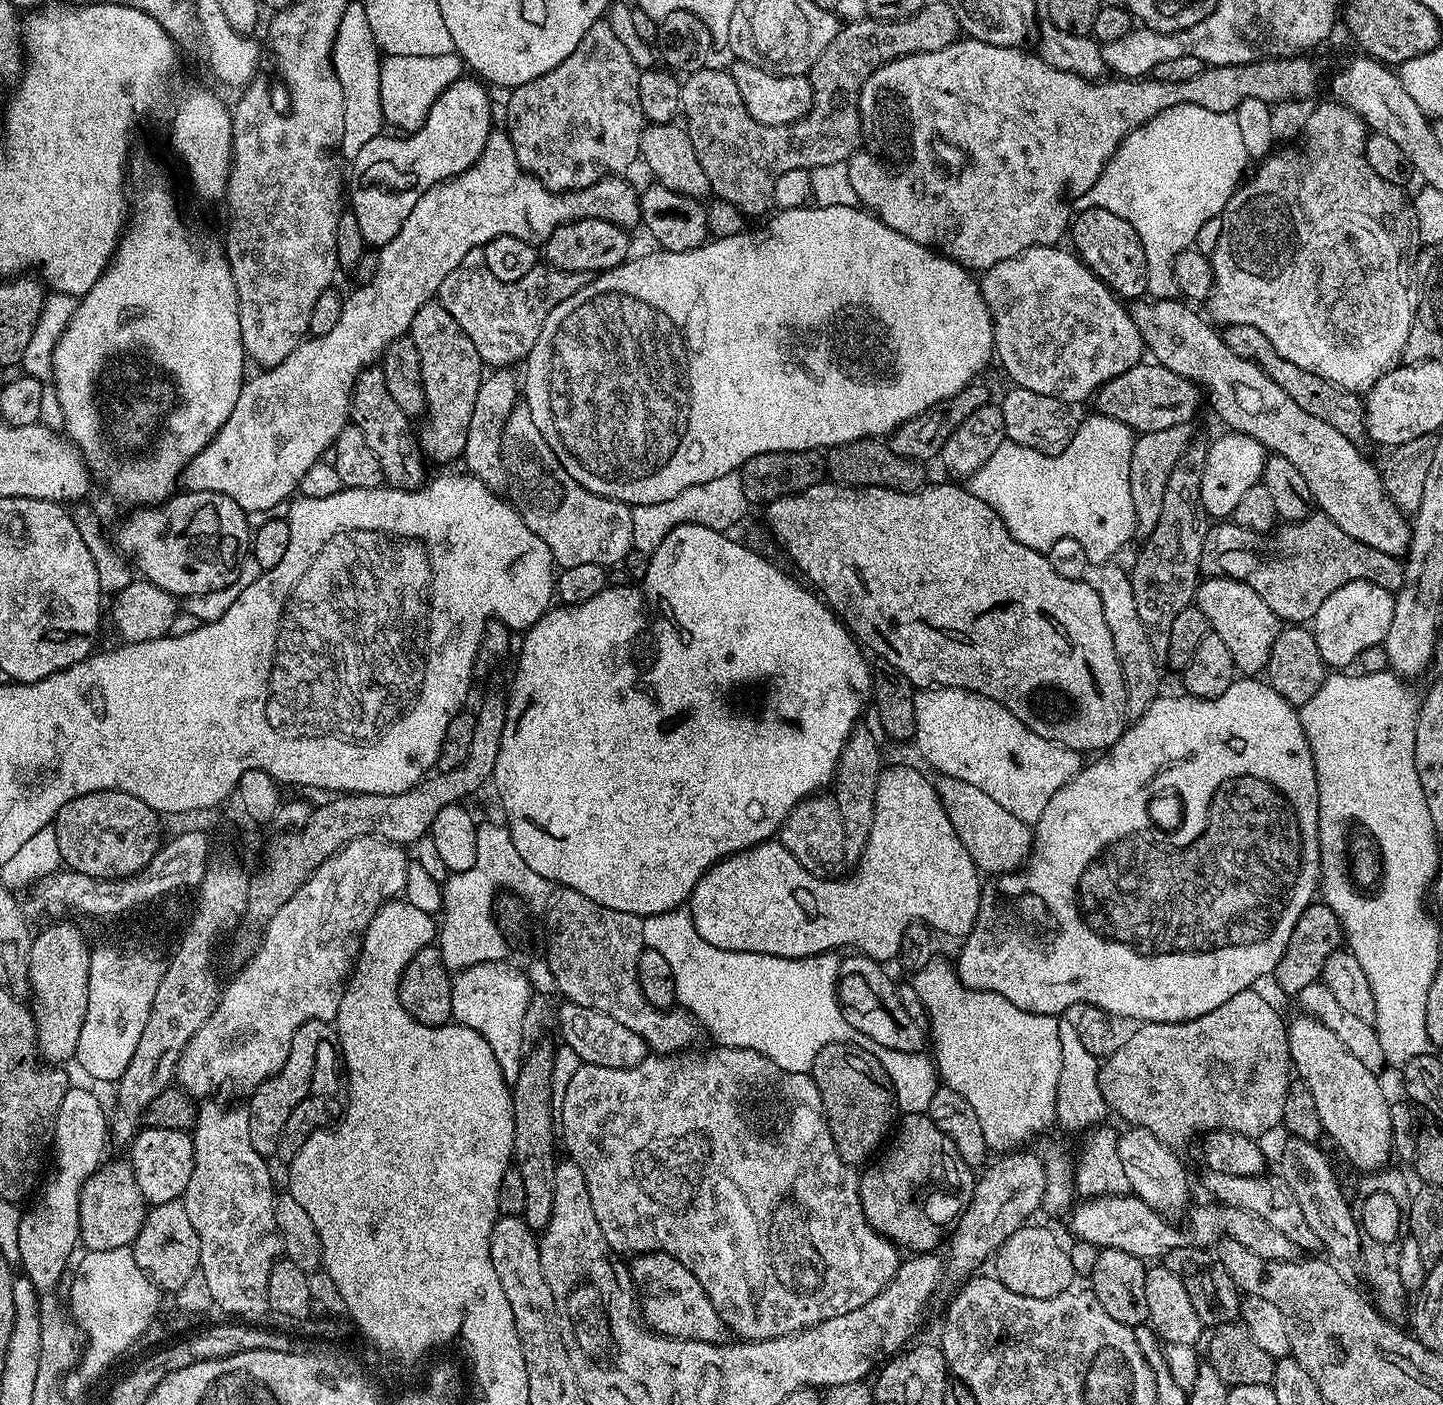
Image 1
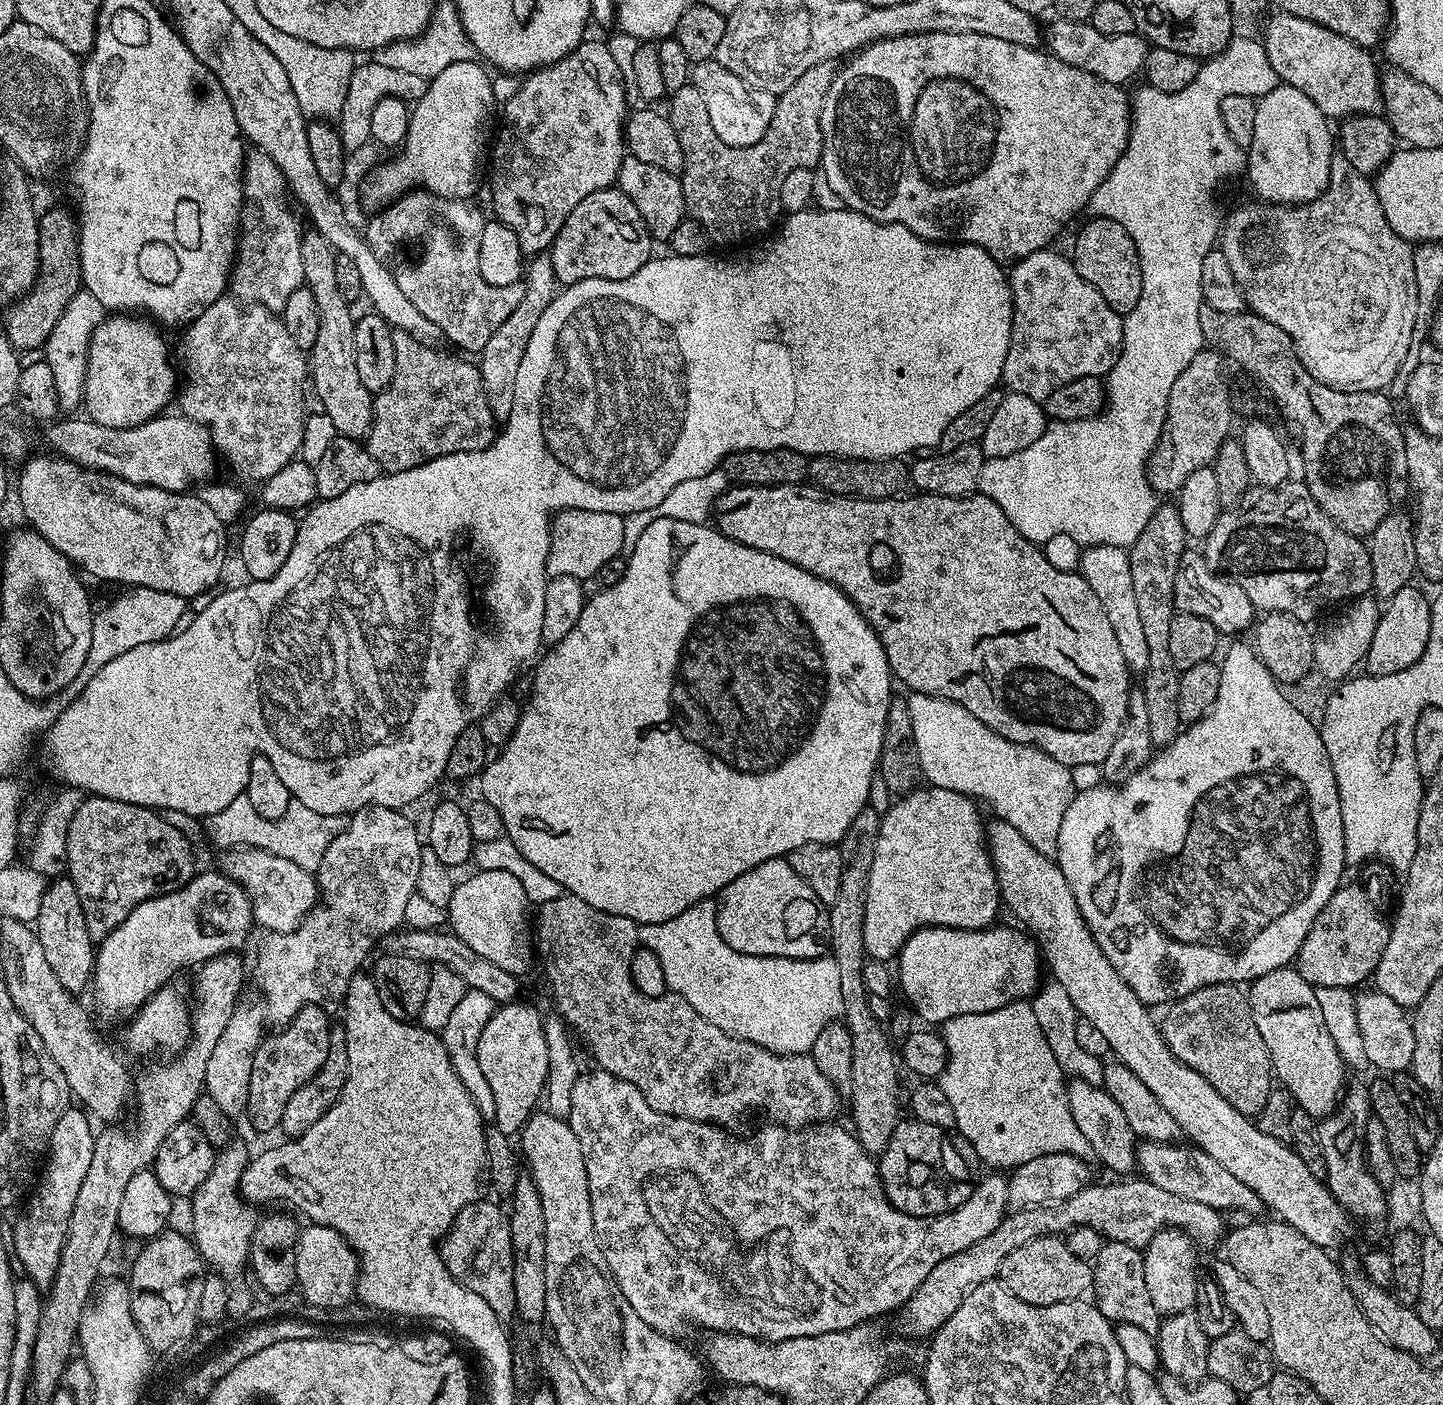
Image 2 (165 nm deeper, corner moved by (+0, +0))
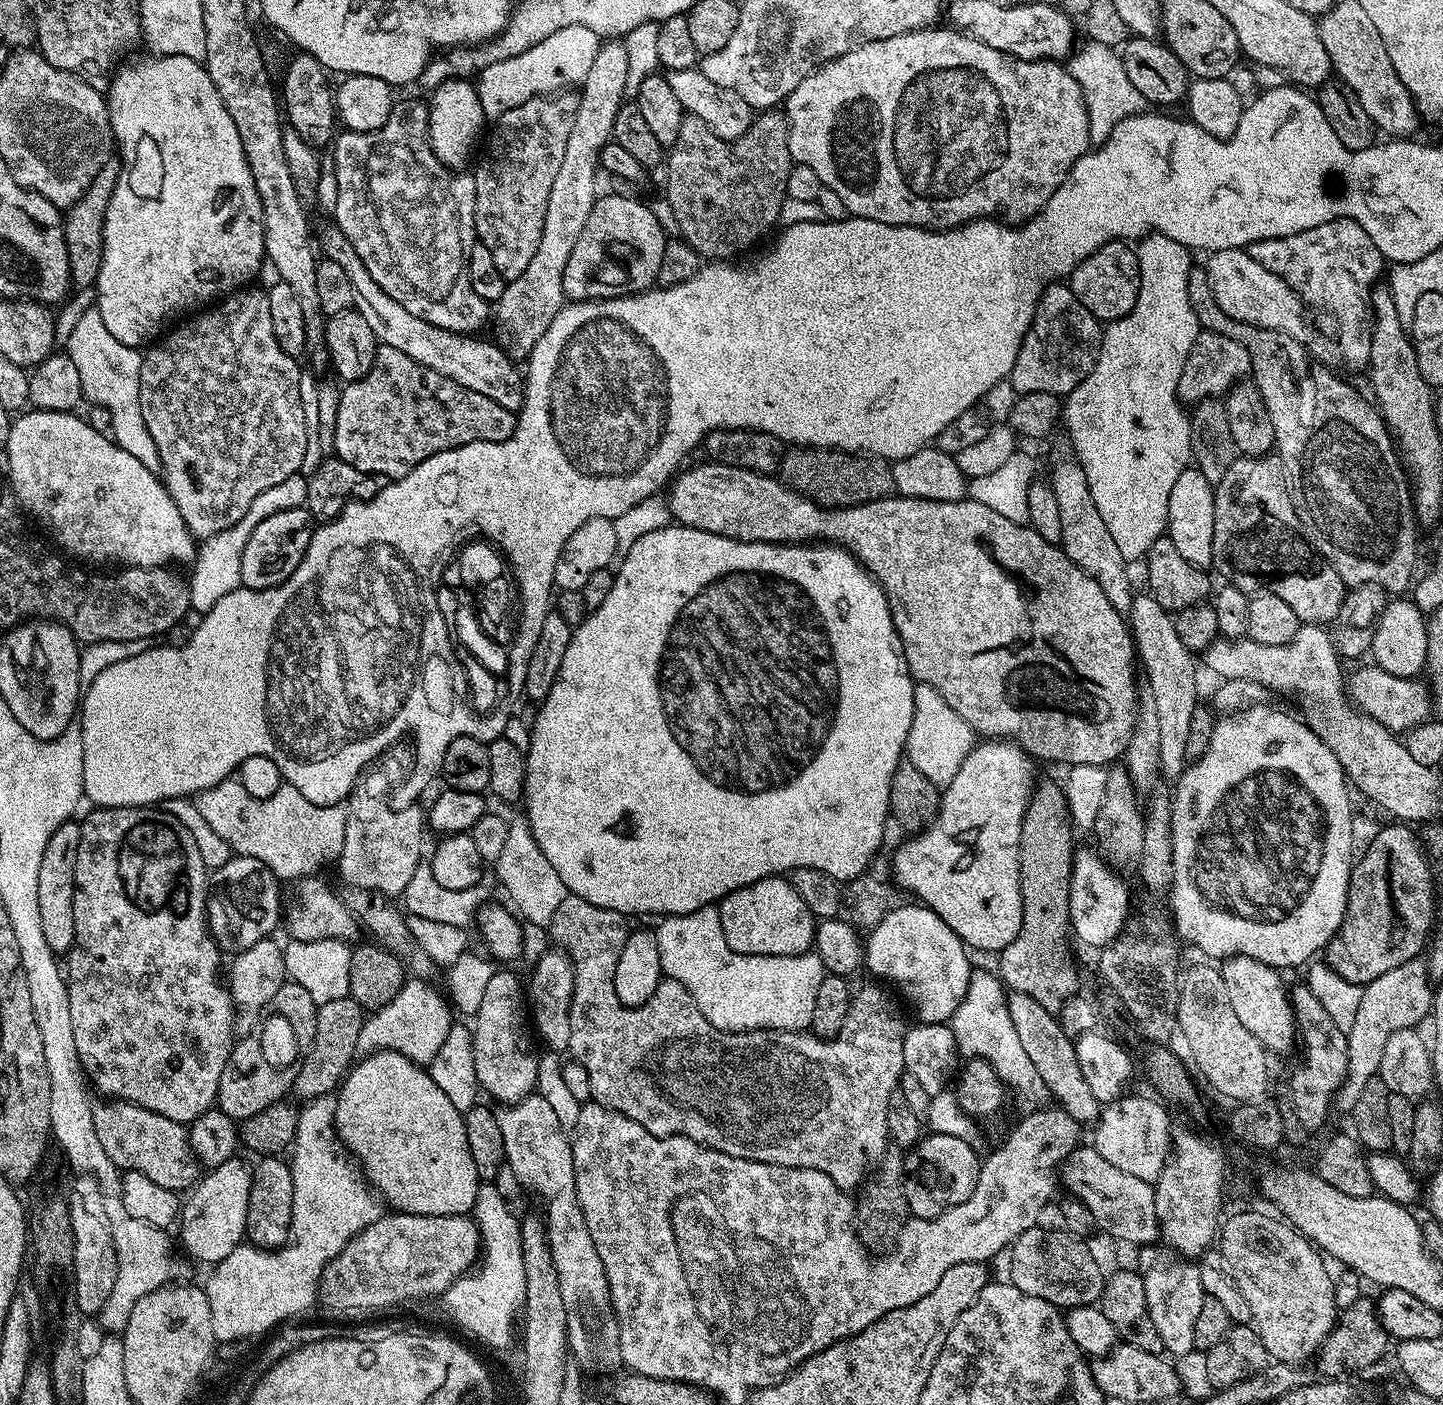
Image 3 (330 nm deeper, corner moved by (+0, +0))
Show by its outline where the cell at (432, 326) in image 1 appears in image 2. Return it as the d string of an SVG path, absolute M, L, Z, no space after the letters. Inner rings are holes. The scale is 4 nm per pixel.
M393 331L394 378L390 378L387 388L375 393L372 405L372 426L368 429L366 447L368 453L378 462L385 473L410 470L422 466L439 456L455 452L476 452L486 448L498 435L498 421L486 402L486 390L482 374L475 363L463 355L451 356L439 352L436 346L414 338L405 332Z

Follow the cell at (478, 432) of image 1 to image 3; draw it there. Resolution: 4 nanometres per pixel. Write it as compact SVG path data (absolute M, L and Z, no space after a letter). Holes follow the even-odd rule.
M605 39L598 50L598 58L594 58L594 66L590 66L590 74L586 74L584 83L578 88L574 126L570 130L570 142L566 142L562 166L558 166L554 186L550 186L550 202L546 202L546 222L542 222L538 250L534 250L534 258L530 258L526 270L505 283L504 293L494 304L494 320L500 323L500 332L504 335L499 337L498 343L511 360L527 361L538 338L546 334L546 326L550 326L566 303L562 274L566 274L570 250L574 250L578 234L582 234L582 226L586 226L586 218L590 218L590 210L598 199L596 170L600 151L612 140L614 118L618 118L620 105L626 100L625 84L626 46L623 39Z

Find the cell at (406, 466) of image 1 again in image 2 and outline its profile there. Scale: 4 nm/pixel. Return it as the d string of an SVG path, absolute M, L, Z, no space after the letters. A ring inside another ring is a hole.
M315 230L304 233L302 242L302 264L304 266L304 284L314 294L318 302L318 342L310 349L310 388L316 391L320 399L322 412L334 422L338 436L351 440L367 437L372 426L372 405L374 393L366 390L358 374L358 362L354 350L354 330L357 317L352 316L353 305L342 298L338 291L338 281L334 275L334 262L338 253L322 234Z

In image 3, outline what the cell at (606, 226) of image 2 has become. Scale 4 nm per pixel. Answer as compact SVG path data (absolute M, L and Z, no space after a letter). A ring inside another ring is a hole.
M604 196L597 199L596 205L590 210L590 218L586 218L586 226L582 226L582 234L578 234L578 242L574 250L570 250L570 262L566 262L566 274L562 274L562 290L569 301L577 300L612 300L615 296L630 296L637 292L647 292L656 284L658 266L662 266L662 250L666 243L666 233L659 225L657 218L651 213L649 205L643 200L635 200L632 196Z

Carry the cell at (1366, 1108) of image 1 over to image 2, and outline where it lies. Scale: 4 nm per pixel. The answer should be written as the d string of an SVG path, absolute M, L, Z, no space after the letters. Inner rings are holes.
M1285 966L1251 981L1247 993L1254 1026L1258 1026L1262 1042L1266 1042L1279 1087L1292 1095L1299 1111L1301 1108L1306 1115L1315 1118L1329 1116L1338 1103L1338 1093L1345 1087L1346 1065L1322 1020L1316 989L1296 972L1295 967Z

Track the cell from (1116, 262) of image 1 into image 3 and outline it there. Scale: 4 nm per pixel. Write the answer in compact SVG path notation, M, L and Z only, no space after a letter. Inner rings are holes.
M1122 240L1103 244L1072 271L1070 287L1078 302L1082 302L1082 306L1086 306L1086 310L1090 310L1090 314L1094 314L1101 322L1111 322L1130 314L1130 310L1134 310L1138 302L1140 289L1136 248Z

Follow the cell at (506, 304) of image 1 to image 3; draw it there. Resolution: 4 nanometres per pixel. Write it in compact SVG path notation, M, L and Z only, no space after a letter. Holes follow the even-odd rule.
M423 99L421 101L400 100L396 102L392 107L392 113L386 119L386 124L381 129L370 130L369 133L341 131L331 145L331 152L332 161L330 161L330 167L334 174L337 175L338 184L338 200L334 213L334 219L336 219L334 224L350 242L350 246L354 246L354 250L358 254L358 258L362 258L362 266L366 266L370 278L374 278L374 282L378 282L378 286L382 286L382 290L386 290L386 294L390 294L390 298L394 298L394 302L398 302L398 306L406 306L406 310L410 310L410 314L418 314L418 318L422 318L427 324L433 324L451 332L479 333L479 328L487 320L490 320L490 304L489 301L483 300L478 294L474 294L472 284L468 281L468 270L466 267L466 249L476 240L476 227L474 226L476 178L475 175L469 173L467 176L467 171L447 168L434 154L432 144L428 140L427 103Z

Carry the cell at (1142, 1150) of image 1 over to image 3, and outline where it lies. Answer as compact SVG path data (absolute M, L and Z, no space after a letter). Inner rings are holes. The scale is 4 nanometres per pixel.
M1009 991L1006 999L1010 1018L1018 1030L1018 1038L1022 1038L1022 1046L1026 1046L1030 1062L1038 1070L1042 1082L1046 1082L1049 1097L1081 1126L1087 1126L1088 1123L1091 1125L1099 1120L1102 1104L1083 1077L1073 1037L1068 1036L1066 1030L1062 1030L1059 1019L1052 1012L1046 1010L1046 1006L1034 1002L1030 994Z

